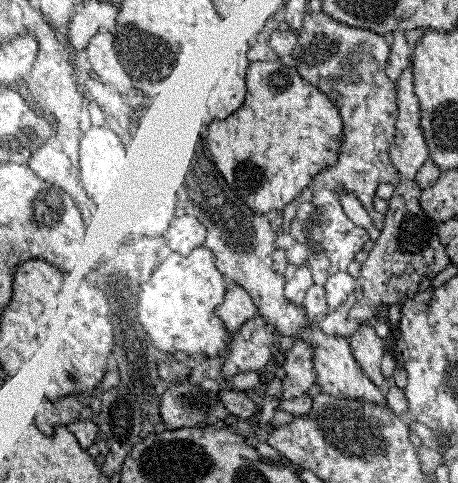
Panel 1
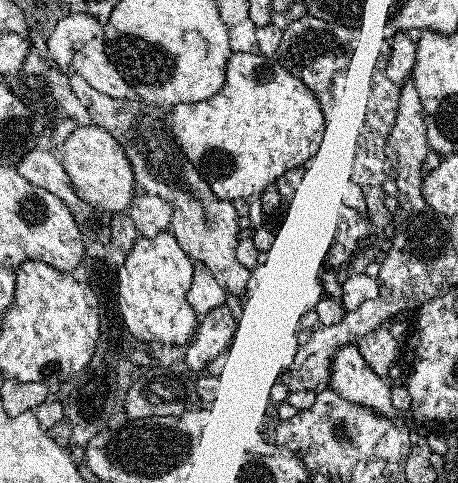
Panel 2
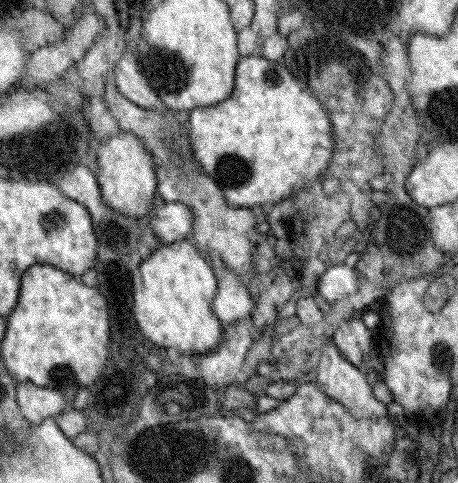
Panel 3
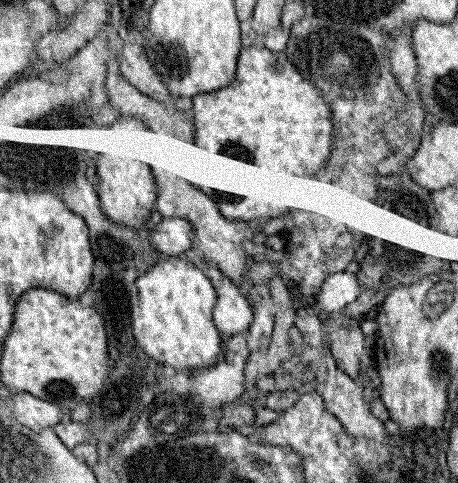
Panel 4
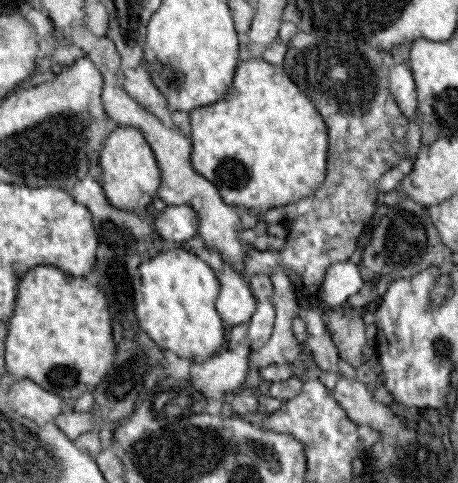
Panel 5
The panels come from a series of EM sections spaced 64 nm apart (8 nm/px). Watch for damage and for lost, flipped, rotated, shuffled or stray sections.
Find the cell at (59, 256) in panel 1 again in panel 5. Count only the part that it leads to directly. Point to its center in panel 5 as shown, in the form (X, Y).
(16, 228)

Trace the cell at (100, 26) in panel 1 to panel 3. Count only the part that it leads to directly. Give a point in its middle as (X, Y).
(100, 62)

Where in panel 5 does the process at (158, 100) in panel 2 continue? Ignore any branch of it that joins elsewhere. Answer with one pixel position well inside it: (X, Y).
(192, 51)

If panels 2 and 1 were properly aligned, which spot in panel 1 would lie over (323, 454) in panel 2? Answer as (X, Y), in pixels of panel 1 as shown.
(324, 462)

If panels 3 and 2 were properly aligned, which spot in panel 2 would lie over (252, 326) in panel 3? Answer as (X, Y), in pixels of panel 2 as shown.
(229, 318)

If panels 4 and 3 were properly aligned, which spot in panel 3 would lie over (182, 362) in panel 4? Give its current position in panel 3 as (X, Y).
(185, 348)

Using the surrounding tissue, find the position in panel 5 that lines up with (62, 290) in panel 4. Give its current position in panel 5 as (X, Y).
(66, 268)

